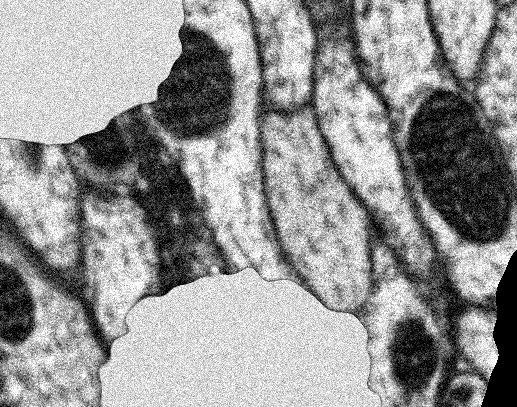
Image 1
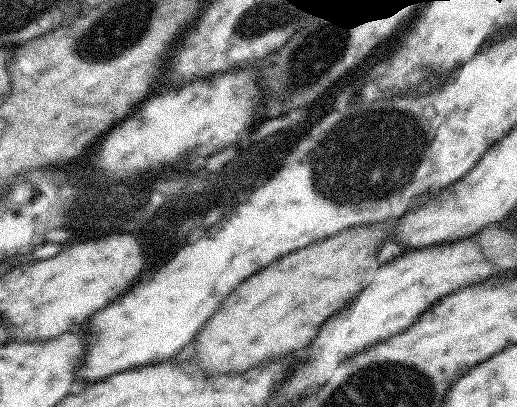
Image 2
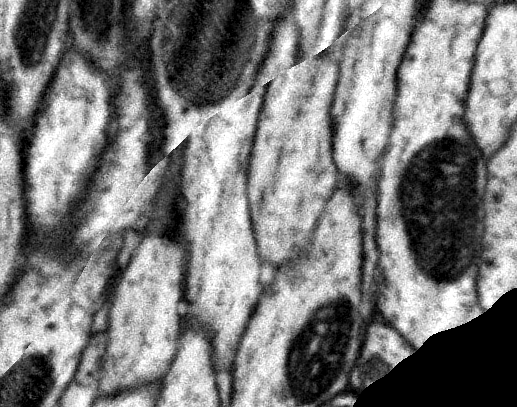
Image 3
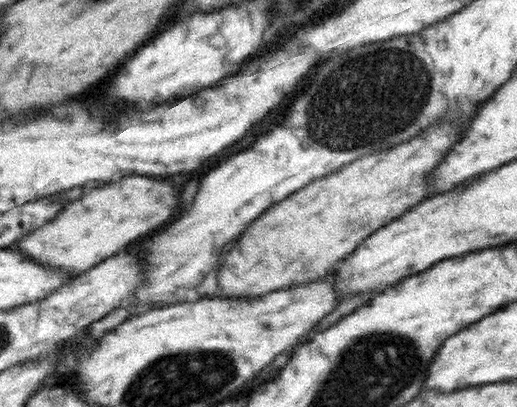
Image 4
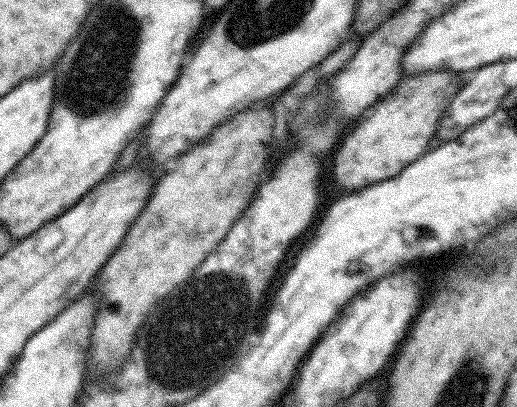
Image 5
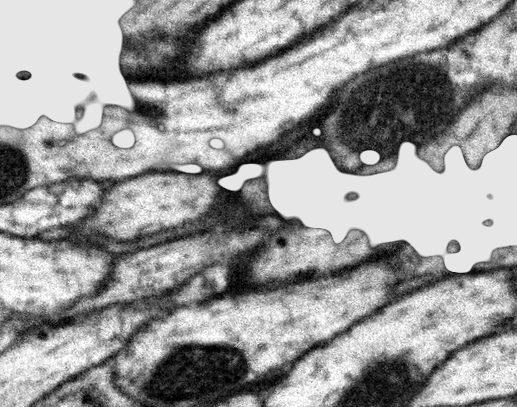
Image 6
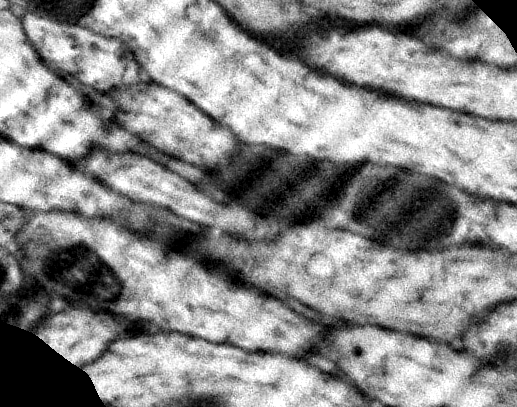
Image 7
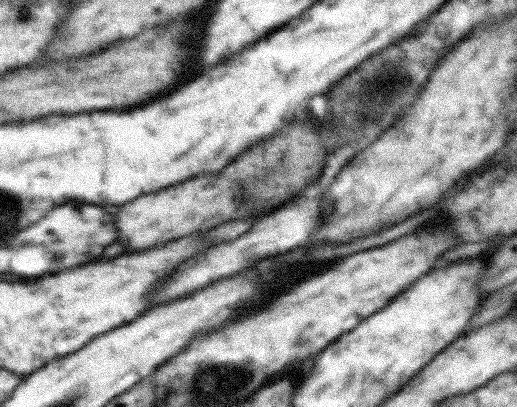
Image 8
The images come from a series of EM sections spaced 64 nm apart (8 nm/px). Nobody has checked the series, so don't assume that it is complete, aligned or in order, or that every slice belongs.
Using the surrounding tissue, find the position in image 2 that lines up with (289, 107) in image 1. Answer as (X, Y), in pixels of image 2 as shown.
(370, 258)

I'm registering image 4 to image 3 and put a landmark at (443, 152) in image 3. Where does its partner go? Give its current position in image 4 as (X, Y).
(406, 347)

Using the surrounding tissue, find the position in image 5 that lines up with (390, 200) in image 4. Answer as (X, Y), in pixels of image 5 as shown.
(144, 245)

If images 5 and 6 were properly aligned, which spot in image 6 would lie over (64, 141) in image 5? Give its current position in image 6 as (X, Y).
(438, 336)

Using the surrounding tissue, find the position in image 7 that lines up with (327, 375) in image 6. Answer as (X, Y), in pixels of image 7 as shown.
(173, 361)

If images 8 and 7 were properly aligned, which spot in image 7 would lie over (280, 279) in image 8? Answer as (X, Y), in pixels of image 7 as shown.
(206, 256)

